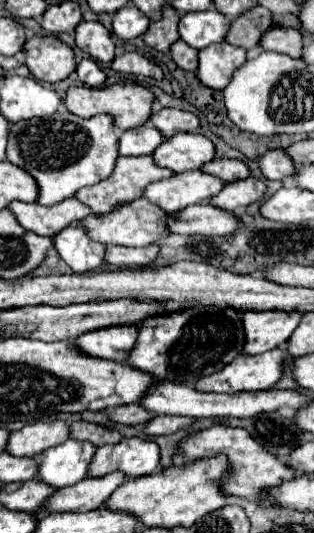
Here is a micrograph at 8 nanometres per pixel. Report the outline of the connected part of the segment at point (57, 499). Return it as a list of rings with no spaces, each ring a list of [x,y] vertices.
[[[110,473],[106,477],[100,477],[100,479],[84,479],[76,485],[70,485],[70,487],[64,487],[64,489],[56,489],[52,493],[52,497],[48,497],[48,501],[44,503],[44,507],[40,507],[34,515],[38,513],[80,513],[80,511],[92,511],[92,509],[98,509],[102,507],[102,503],[114,493],[114,489],[118,485],[124,483],[124,475],[122,473]]]

